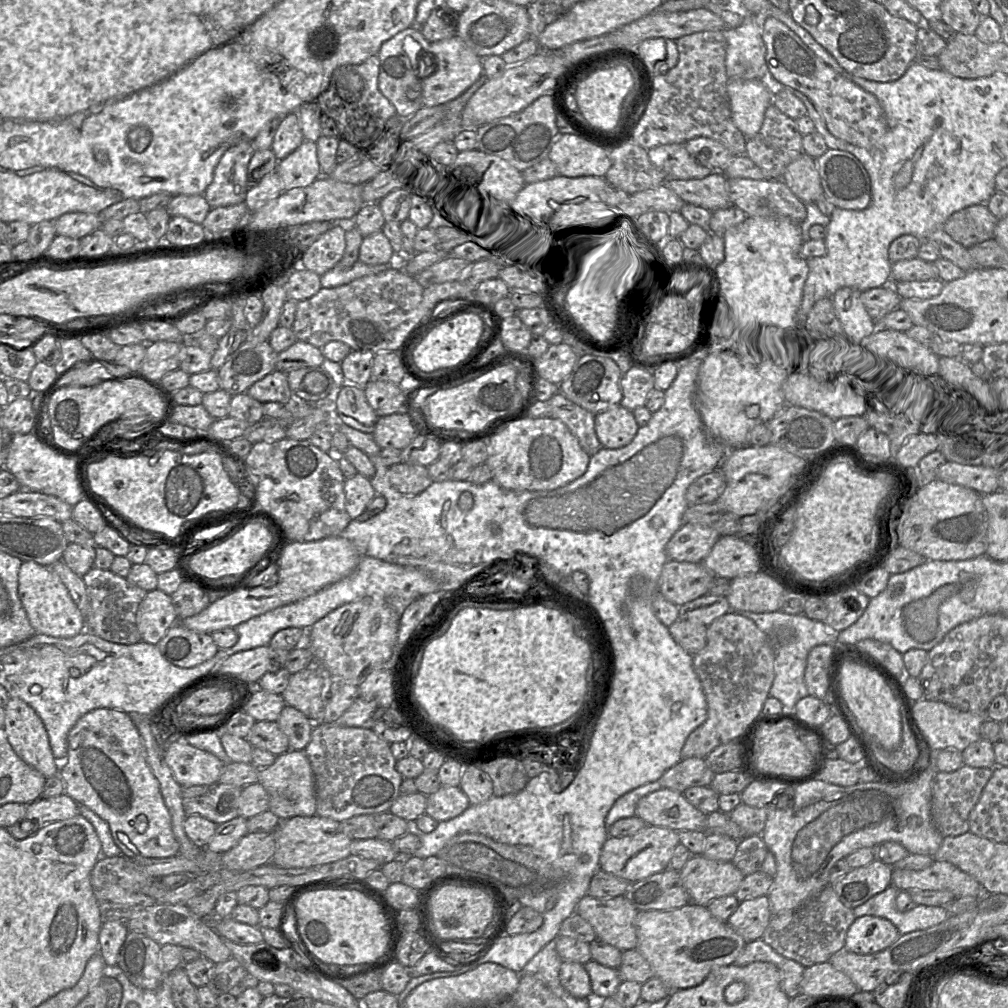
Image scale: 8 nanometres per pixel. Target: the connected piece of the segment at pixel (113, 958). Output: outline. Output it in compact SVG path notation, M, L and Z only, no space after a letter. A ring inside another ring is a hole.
M107 919L101 925L99 953L108 970L118 969L118 956L128 932L125 921Z

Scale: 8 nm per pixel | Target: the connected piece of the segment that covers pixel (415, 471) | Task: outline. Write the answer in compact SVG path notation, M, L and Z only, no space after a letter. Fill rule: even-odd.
M403 462L389 467L388 479L396 490L406 495L417 495L433 483L427 467Z

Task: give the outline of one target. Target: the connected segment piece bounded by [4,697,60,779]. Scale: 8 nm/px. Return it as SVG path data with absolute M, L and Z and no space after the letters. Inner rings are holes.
M10 697L5 706L4 730L13 750L25 763L39 771L46 779L58 774L60 762L53 756L42 719L31 706L19 698Z

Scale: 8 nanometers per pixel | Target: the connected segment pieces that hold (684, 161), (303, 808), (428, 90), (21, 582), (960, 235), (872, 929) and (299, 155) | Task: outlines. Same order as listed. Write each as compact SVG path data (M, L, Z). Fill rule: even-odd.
M685 143L660 145L649 149L647 153L651 163L663 171L668 179L700 180L713 172L688 153Z
M289 750L277 756L269 767L259 769L260 783L269 795L269 810L282 821L296 816L316 815L314 774L304 750Z
M457 35L432 42L430 53L436 59L437 69L428 78L421 79L424 107L442 105L456 99L483 75L482 58Z
M23 562L18 574L18 594L36 634L69 638L85 630L85 620L65 585L50 567Z
M976 204L953 213L944 223L944 231L966 248L993 239L996 218L985 205Z
M861 916L848 928L844 948L856 954L873 954L892 945L900 936L889 920L876 916Z
M303 141L302 144L276 166L282 183L282 192L307 187L320 176L316 152L316 142Z

